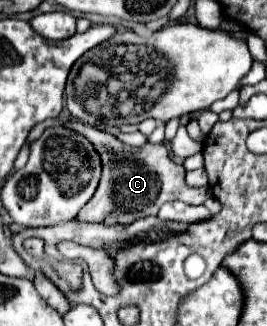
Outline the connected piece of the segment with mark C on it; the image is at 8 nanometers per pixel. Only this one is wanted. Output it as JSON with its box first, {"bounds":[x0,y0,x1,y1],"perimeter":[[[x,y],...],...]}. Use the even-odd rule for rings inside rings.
{"bounds":[29,119,211,223],"perimeter":[[[47,119],[47,123],[35,125],[29,133],[29,141],[35,141],[45,127],[55,127],[55,125],[65,125],[69,129],[75,129],[77,133],[85,135],[87,139],[91,139],[91,143],[95,145],[95,149],[99,151],[99,155],[103,159],[103,177],[101,177],[99,189],[93,195],[93,199],[87,203],[87,207],[83,207],[83,211],[79,213],[77,219],[103,221],[103,223],[131,223],[141,217],[157,215],[159,207],[167,201],[179,199],[187,205],[201,205],[207,201],[207,197],[211,197],[209,187],[201,187],[201,189],[189,187],[187,189],[185,175],[173,175],[173,169],[177,169],[177,167],[165,167],[165,145],[163,143],[143,145],[137,149],[137,147],[129,147],[129,145],[117,141],[117,137],[113,137],[111,133],[105,133],[91,125],[85,127],[79,121],[63,123],[57,119]]]}

